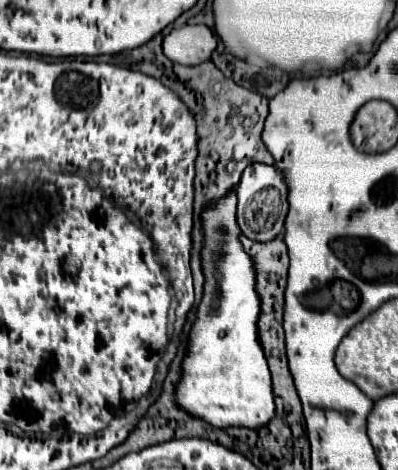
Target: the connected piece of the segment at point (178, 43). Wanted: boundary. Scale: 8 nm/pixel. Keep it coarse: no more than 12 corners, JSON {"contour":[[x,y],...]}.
{"contour":[[183,25],[163,39],[179,65],[201,65],[217,49],[207,25]]}

